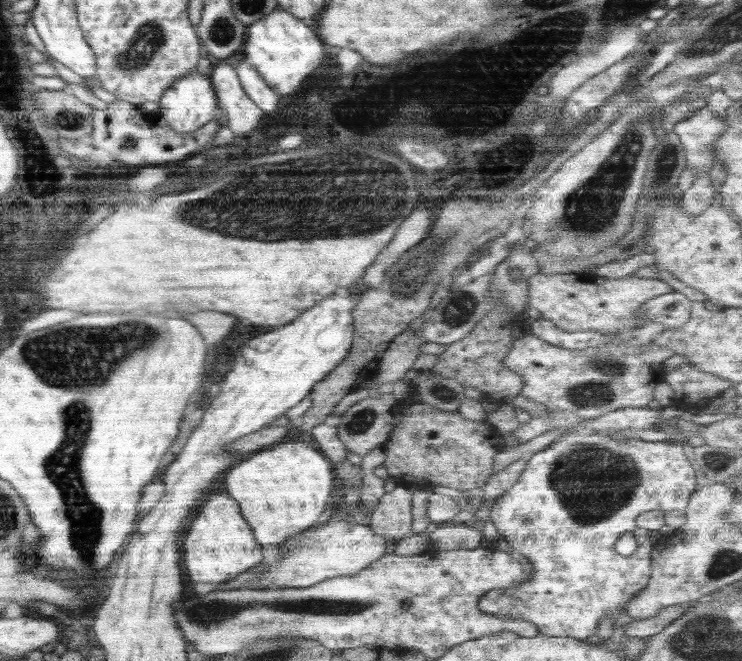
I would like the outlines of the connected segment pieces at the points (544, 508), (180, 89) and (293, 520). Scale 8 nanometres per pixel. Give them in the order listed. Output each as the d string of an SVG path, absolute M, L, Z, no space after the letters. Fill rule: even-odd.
M585 430L581 434L570 434L564 436L558 441L554 441L546 449L532 455L526 463L525 469L519 474L518 480L508 489L503 492L492 505L489 513L489 519L494 522L499 536L502 536L508 546L512 548L514 556L524 556L534 572L529 576L530 580L520 583L517 587L506 587L505 589L495 588L489 590L483 597L479 598L478 608L488 614L492 614L500 619L520 619L530 623L536 627L538 634L548 637L570 637L574 639L586 639L596 634L598 623L604 616L611 617L615 620L616 627L625 621L622 615L623 604L630 602L641 590L646 588L651 575L651 550L654 544L650 543L651 531L643 528L638 528L635 525L636 518L643 512L660 509L661 511L682 510L688 506L690 495L698 488L699 474L692 462L684 454L683 446L680 443L649 442L640 439L628 439L628 441L614 441L609 439L606 434L596 434L589 430ZM627 532L634 533L638 543L636 552L630 556L622 556L614 550L616 540Z
M197 70L185 74L167 86L159 98L160 113L172 130L178 134L192 134L197 128L214 119L214 110L218 102L217 94L211 85L211 79Z
M287 438L249 456L223 474L221 489L239 503L240 514L264 548L278 548L281 542L324 517L337 479L334 465L317 447Z

